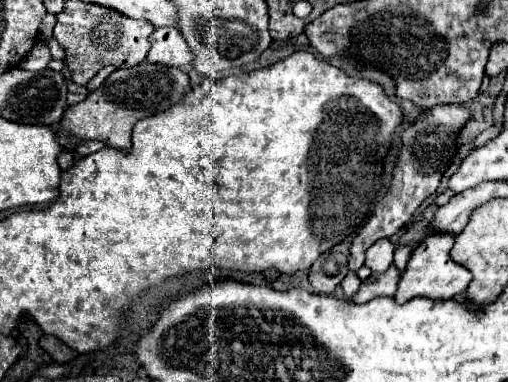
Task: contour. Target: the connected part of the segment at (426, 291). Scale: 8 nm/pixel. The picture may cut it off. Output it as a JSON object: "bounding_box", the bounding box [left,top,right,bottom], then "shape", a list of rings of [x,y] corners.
{"bounding_box":[395,235,471,303],"shape":[[[429,235],[429,239],[423,239],[421,245],[417,247],[417,251],[413,251],[413,255],[407,263],[407,269],[403,271],[403,275],[399,279],[395,301],[405,303],[413,297],[453,299],[453,297],[461,295],[465,291],[465,287],[469,285],[471,275],[469,275],[469,271],[465,271],[465,267],[451,261],[451,257],[449,257],[451,247],[453,247],[451,235]]]}

